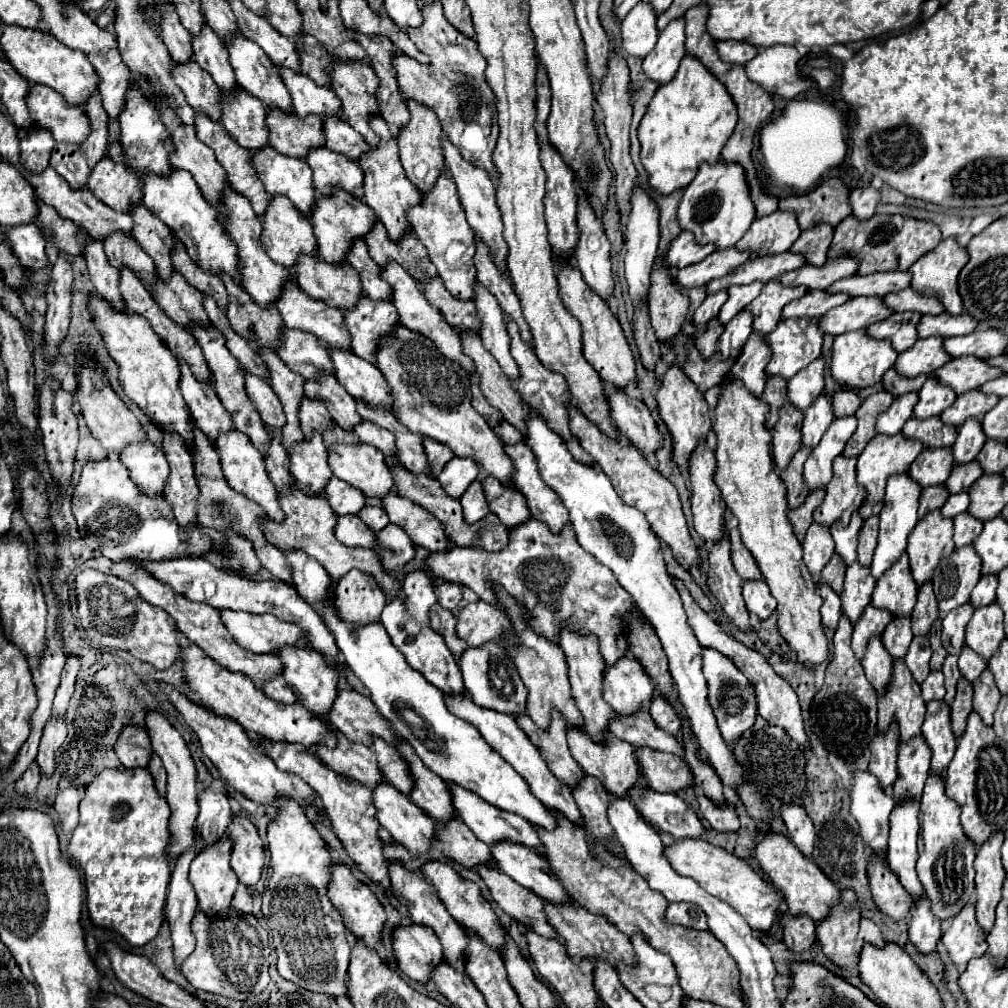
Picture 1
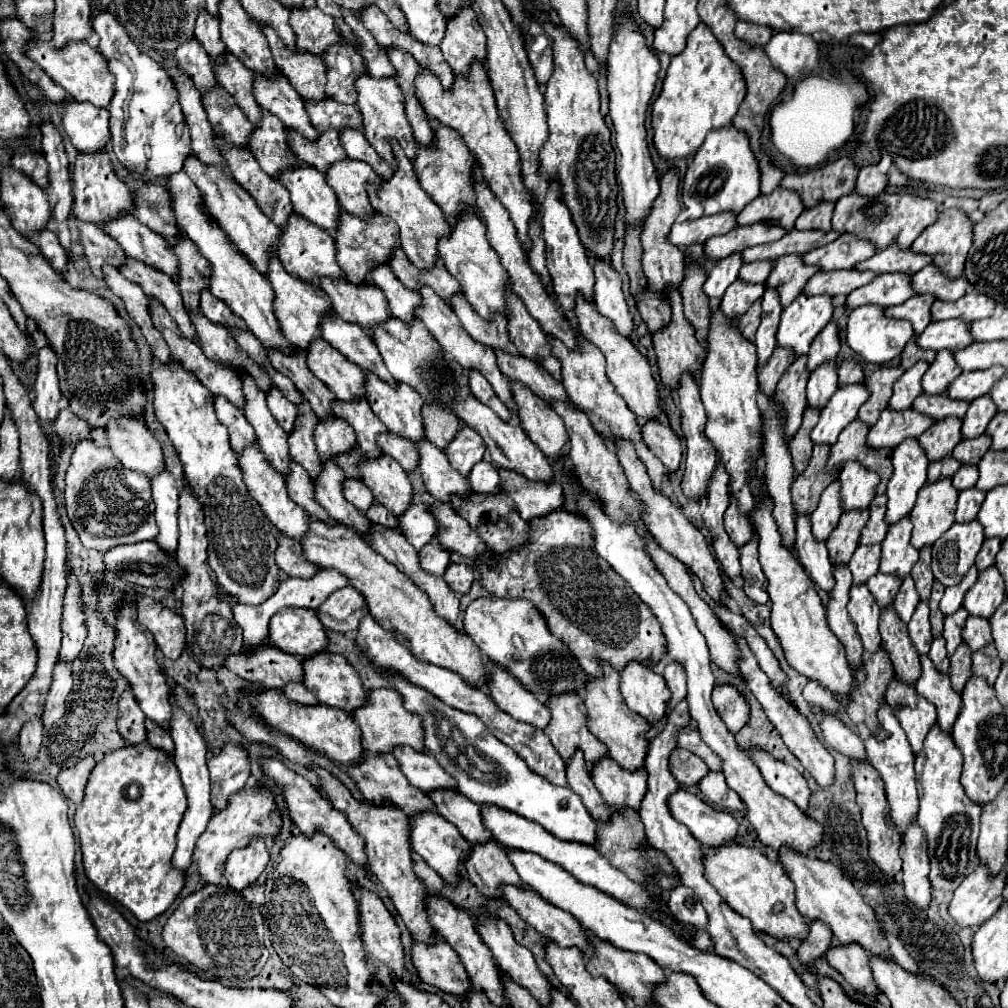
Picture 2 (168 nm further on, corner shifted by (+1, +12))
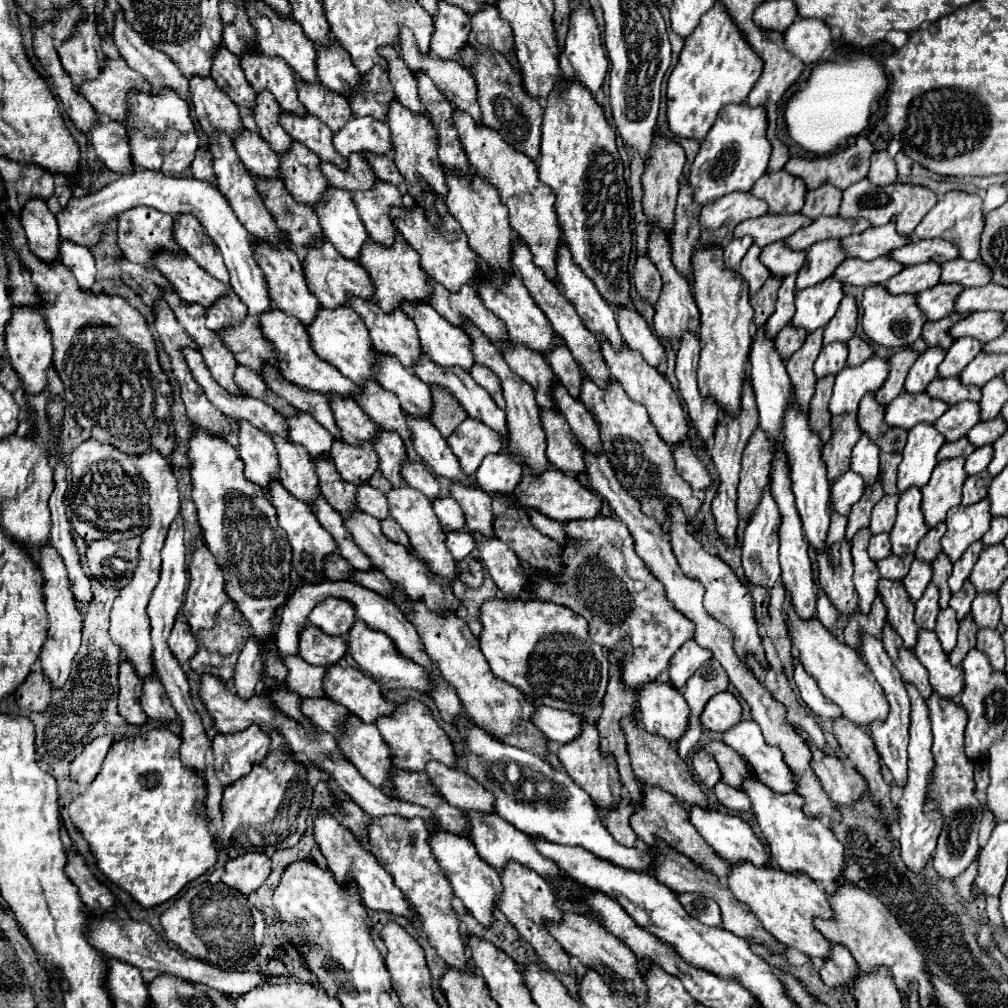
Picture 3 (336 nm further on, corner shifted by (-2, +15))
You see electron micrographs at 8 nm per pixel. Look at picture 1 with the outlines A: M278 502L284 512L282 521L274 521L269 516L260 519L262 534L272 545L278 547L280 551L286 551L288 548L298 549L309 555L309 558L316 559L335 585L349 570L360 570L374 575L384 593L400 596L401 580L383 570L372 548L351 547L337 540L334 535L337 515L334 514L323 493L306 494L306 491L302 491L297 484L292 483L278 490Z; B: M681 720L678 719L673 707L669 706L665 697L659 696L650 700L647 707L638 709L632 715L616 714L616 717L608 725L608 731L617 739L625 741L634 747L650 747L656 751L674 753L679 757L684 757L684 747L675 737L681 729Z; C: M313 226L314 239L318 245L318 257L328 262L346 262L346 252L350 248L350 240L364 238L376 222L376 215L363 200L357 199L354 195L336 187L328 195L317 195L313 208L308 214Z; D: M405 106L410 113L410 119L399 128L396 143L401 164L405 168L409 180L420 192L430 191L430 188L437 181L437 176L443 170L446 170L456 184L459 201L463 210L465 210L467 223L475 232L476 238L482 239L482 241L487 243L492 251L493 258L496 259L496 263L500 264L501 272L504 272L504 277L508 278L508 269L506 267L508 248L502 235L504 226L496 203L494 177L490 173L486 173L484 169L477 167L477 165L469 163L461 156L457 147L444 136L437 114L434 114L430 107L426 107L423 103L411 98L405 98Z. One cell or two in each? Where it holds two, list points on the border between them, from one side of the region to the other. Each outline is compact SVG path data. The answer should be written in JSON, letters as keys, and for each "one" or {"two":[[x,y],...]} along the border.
{"A":"one","B":{"two":[[647,707],[646,709],[653,723],[674,736]]},"C":"one","D":{"two":[[443,135],[439,141],[446,169]]}}

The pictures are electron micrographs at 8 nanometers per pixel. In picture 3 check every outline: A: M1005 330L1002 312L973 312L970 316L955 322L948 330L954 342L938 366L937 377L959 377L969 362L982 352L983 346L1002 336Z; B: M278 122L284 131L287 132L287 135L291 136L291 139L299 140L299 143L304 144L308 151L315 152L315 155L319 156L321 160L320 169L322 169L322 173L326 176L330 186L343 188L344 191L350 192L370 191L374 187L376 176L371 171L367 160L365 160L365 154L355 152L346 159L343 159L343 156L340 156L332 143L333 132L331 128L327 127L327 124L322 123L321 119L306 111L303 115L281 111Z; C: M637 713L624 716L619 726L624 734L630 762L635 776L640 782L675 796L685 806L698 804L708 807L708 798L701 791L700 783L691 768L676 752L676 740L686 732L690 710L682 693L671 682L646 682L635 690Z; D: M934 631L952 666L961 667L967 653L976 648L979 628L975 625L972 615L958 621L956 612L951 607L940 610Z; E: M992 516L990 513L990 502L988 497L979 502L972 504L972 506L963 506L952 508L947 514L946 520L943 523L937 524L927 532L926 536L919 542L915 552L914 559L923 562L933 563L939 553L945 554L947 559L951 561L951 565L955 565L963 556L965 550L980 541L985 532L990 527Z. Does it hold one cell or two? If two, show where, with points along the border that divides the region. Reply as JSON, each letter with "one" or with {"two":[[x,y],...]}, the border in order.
{"A":{"two":[[954,341],[959,337],[968,336],[976,338],[983,345]]},"B":{"two":[[346,159],[346,165],[343,168],[336,166],[332,162],[321,161]]},"C":{"two":[[637,713],[637,720],[648,731],[653,734],[659,734],[675,743]]},"D":{"two":[[959,621],[957,640],[950,654]]},"E":{"two":[[944,521],[945,531],[939,540],[941,552]]}}

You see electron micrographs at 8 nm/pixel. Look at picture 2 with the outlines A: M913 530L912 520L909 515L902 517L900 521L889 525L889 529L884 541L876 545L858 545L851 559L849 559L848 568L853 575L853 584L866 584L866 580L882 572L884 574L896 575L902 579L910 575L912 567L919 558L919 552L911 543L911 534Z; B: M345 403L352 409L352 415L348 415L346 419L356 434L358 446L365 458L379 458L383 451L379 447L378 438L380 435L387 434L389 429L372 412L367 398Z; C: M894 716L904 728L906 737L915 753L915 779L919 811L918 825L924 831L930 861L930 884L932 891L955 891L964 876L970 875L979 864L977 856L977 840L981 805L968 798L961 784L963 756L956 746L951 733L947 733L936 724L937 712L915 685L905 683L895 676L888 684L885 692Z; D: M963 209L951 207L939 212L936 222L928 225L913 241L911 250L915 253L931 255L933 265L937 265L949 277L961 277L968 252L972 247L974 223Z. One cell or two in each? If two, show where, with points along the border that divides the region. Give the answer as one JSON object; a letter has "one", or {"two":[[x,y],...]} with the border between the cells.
{"A":{"two":[[881,544],[880,558],[879,571]]},"B":"one","C":{"two":[[935,724],[927,731],[919,751],[915,754]]},"D":"one"}

